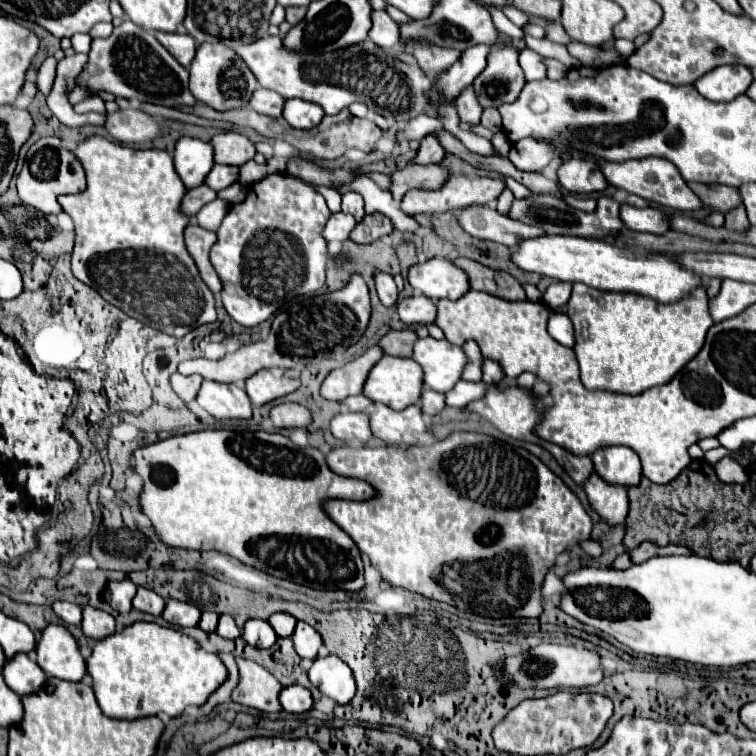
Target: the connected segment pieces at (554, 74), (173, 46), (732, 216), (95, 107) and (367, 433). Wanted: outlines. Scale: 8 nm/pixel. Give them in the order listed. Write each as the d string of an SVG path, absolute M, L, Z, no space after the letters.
M545 58L545 65L547 65L547 77L551 80L559 80L567 72L562 63L552 58Z
M157 31L153 35L173 57L177 57L179 63L183 63L183 67L189 67L195 55L195 39L191 35L165 33L165 31Z
M739 205L737 209L725 213L725 229L729 231L737 231L737 233L743 233L747 227L749 227L749 219L747 219L747 213L745 213L745 207Z
M93 95L93 97L89 97L89 99L81 101L81 103L77 103L77 105L75 105L75 111L77 111L77 113L85 113L85 111L105 113L105 103L103 103L103 99L101 99L99 95Z
M339 413L331 421L331 433L353 445L365 445L373 433L367 413Z

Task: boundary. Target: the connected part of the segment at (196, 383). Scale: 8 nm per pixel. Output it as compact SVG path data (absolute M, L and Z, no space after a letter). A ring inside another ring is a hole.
M181 373L171 375L171 387L173 387L173 391L175 391L183 401L187 401L187 403L197 397L197 391L199 391L199 387L201 387L201 381L203 381L201 375L189 375L189 377L185 377L185 375L181 375Z

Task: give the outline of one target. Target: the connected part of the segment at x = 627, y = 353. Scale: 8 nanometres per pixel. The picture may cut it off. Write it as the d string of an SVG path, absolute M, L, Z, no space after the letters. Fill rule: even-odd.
M573 283L573 293L565 309L575 325L577 339L573 351L579 361L583 387L589 391L639 395L655 385L669 383L703 347L705 333L713 325L705 307L705 291L697 291L689 303L661 307L661 303L641 299L639 295L593 291L593 287ZM597 299L603 299L605 307L599 307ZM581 321L587 323L585 339L581 339Z

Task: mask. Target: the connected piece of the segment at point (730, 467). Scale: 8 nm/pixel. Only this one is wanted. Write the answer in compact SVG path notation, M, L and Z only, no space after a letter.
M723 457L717 465L715 465L715 473L723 483L747 483L749 477L745 473L745 467L741 467L735 459Z

